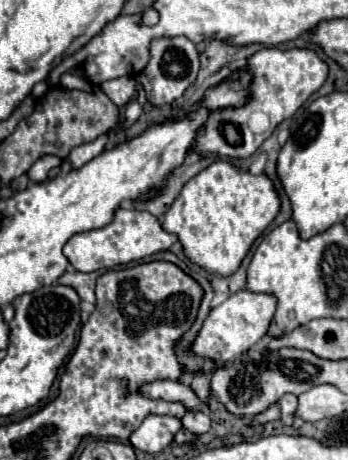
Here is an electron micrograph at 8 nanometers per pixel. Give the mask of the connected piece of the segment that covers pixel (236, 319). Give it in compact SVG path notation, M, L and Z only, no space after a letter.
M239 290L231 294L223 304L213 308L209 316L205 318L201 330L197 332L193 344L191 344L191 354L203 358L203 360L213 360L213 362L227 362L243 352L247 352L251 346L255 346L265 334L271 324L271 318L275 314L277 300L271 294L255 294L249 290Z

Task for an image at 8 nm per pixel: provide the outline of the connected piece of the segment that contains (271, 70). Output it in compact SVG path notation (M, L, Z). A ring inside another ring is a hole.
M263 48L255 52L247 64L247 72L251 74L249 82L249 100L243 106L235 108L223 108L223 110L211 110L207 116L207 122L197 130L195 138L205 138L205 156L207 158L219 158L219 156L229 156L229 158L249 158L269 136L271 132L287 118L291 118L303 104L305 100L317 92L325 78L327 78L327 64L319 60L319 56L309 50L309 48L293 48L293 50L279 50L279 48ZM263 112L271 118L271 128L265 133L254 133L249 127L249 120L252 114ZM223 120L233 120L239 124L241 134L243 134L243 144L241 146L229 146L219 130Z

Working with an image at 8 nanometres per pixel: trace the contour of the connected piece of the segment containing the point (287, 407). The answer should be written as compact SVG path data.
M283 394L283 398L279 400L279 404L281 404L281 412L283 412L281 422L285 426L291 426L293 424L293 412L297 408L297 398L293 394Z

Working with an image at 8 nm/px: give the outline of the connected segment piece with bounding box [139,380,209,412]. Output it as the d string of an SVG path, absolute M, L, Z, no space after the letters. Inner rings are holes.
M155 380L155 382L145 382L143 386L139 386L139 392L145 398L151 400L167 400L167 402L179 402L183 404L189 412L205 412L209 410L209 404L203 402L193 390L191 386L177 382L177 380Z

